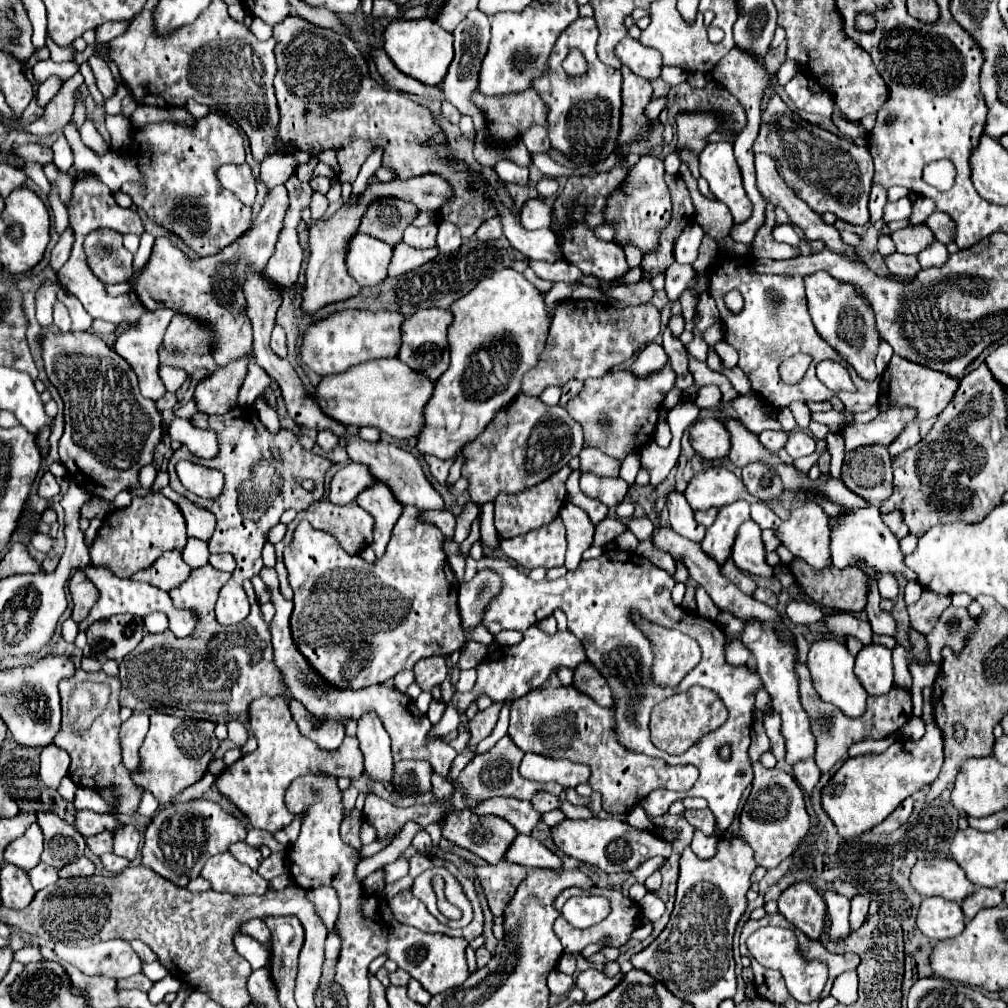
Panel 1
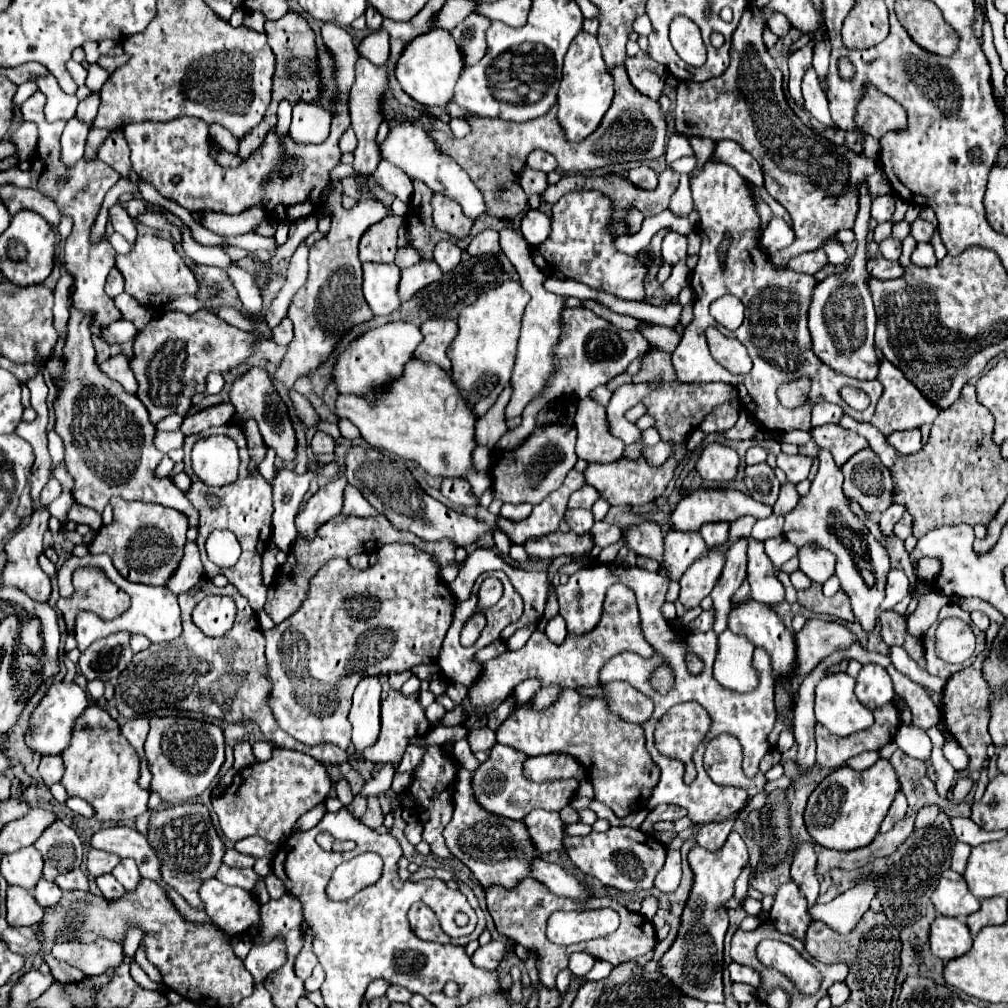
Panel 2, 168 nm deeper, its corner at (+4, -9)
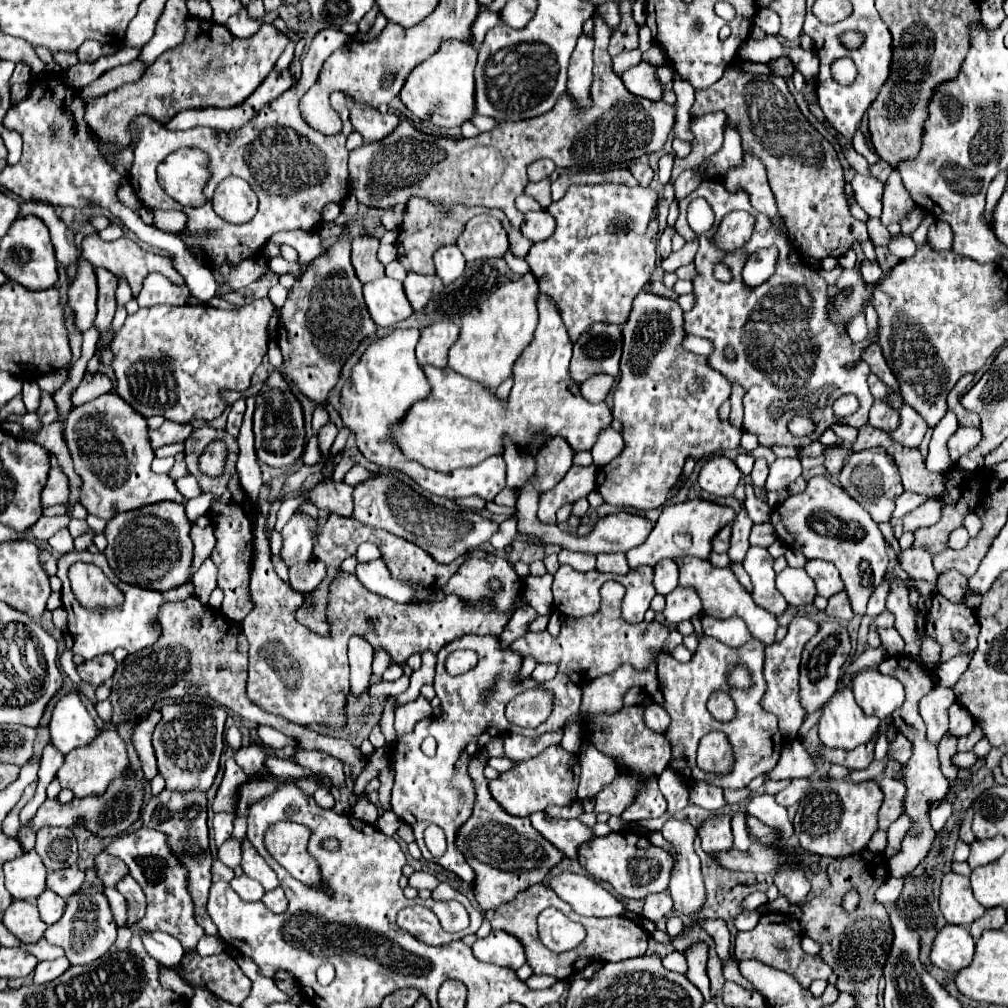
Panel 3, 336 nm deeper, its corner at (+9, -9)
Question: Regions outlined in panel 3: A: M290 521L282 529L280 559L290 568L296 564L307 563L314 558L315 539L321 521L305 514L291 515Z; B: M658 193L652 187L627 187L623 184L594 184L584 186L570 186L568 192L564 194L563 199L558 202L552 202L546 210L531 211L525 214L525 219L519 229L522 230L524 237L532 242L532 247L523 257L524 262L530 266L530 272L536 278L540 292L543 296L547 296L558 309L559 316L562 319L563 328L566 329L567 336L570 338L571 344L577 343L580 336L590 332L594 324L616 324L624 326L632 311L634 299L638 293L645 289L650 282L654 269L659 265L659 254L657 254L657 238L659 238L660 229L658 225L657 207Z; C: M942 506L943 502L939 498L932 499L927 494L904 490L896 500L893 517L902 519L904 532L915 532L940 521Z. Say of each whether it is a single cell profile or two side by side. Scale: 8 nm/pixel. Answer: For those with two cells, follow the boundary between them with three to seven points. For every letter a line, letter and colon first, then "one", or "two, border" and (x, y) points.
A: one
B: two, border (547, 210), (555, 221), (555, 228), (548, 238), (532, 244)
C: two, border (929, 500), (912, 511), (907, 512), (901, 518)

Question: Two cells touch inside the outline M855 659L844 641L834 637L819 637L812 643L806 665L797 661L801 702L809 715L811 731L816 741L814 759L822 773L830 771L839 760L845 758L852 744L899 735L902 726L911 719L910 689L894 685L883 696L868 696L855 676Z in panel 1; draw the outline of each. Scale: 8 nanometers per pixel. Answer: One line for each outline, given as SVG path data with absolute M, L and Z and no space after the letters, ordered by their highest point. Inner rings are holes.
M819 637L817 641L813 641L806 663L813 686L821 700L834 704L848 718L860 718L866 711L868 698L867 691L863 689L857 676L855 676L855 659L856 657L853 657L847 650L844 641L834 639L834 637L827 637L826 639Z
M797 661L796 671L800 682L802 706L809 715L811 731L815 736L815 763L822 773L830 771L839 760L845 758L852 744L862 742L862 740L880 740L891 735L899 735L902 726L911 719L912 697L909 688L894 685L891 691L883 696L868 696L864 714L860 718L848 718L834 704L821 700L813 686L808 668L801 661Z

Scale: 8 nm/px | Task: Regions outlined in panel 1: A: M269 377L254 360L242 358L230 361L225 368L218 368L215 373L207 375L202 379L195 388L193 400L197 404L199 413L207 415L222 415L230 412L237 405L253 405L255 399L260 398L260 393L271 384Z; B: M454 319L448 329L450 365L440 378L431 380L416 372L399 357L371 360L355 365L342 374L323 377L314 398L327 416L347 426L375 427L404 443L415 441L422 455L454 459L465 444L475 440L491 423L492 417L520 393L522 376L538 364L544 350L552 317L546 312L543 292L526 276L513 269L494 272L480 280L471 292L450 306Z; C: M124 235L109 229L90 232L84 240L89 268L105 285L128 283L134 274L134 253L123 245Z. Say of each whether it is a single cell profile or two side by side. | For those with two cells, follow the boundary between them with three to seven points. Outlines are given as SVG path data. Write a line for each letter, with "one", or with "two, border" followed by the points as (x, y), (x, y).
A: two, border (251, 360), (247, 365), (245, 377), (238, 389), (238, 404)
B: two, border (436, 381), (423, 410), (425, 420), (421, 433), (413, 440)
C: one

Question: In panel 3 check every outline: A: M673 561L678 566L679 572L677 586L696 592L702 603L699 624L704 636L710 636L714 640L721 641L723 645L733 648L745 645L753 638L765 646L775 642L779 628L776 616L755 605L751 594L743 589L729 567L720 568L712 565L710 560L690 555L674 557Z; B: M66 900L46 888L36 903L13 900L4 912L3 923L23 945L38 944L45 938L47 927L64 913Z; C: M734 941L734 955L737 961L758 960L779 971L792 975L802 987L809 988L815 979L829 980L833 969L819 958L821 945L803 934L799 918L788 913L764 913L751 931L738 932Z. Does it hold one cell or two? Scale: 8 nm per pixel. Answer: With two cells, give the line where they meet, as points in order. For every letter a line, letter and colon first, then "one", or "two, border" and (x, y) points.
A: two, border (702, 613), (709, 613), (716, 617), (727, 617), (735, 613), (745, 623), (752, 638)
B: two, border (36, 903), (39, 917), (48, 926)
C: two, border (802, 933), (799, 945), (809, 954), (818, 956)

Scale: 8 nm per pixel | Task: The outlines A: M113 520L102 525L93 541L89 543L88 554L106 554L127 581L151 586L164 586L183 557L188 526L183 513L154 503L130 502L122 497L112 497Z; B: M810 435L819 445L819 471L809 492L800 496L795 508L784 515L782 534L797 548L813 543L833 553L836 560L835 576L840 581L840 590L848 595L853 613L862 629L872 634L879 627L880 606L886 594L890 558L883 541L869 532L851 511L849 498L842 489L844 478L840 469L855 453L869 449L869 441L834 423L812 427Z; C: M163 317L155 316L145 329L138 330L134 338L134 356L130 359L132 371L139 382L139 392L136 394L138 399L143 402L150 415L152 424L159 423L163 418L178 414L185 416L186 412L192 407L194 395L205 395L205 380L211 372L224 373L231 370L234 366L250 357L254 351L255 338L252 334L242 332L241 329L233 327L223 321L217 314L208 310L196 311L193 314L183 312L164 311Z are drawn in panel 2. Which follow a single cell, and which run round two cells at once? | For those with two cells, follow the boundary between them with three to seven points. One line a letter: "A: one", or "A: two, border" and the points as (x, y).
A: one
B: two, border (819, 448), (826, 448), (839, 467)
C: one

